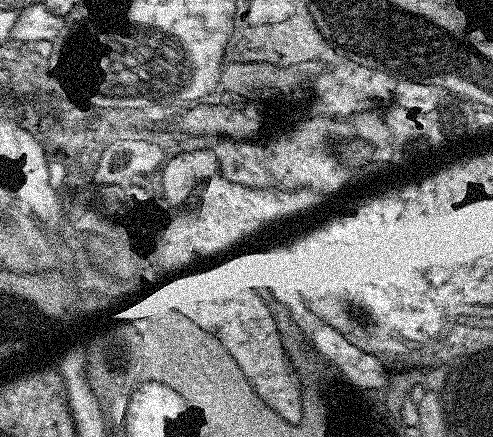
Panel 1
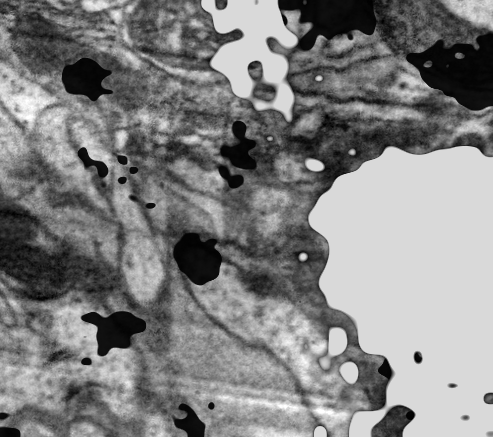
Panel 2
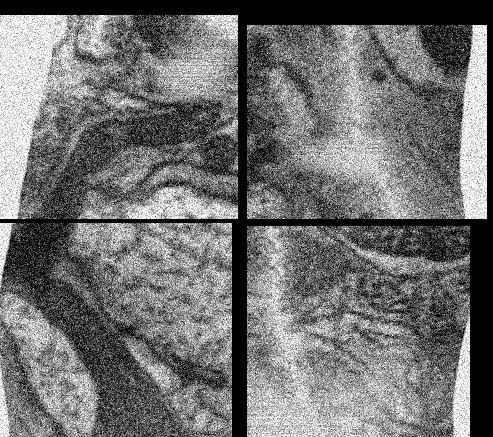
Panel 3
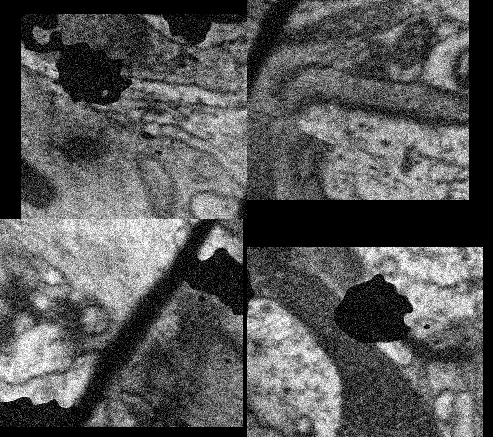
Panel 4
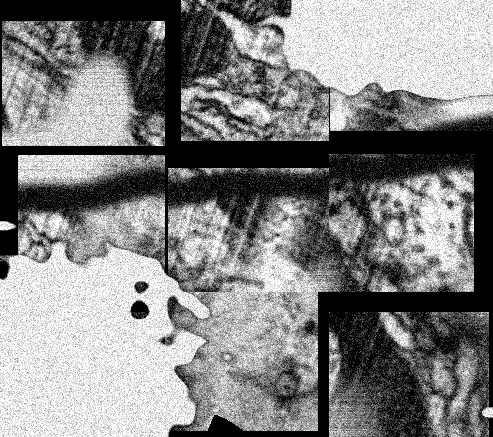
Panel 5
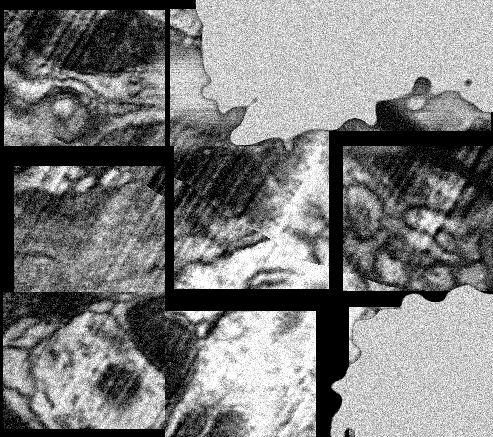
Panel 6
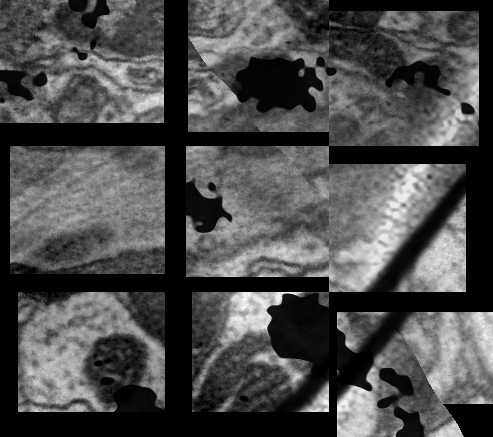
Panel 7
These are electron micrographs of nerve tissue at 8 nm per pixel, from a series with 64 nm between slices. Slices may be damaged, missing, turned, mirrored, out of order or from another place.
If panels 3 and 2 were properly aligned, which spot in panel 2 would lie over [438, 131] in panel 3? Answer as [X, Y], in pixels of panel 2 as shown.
[249, 363]

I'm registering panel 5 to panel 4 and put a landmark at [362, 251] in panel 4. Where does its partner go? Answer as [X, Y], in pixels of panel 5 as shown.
[370, 208]

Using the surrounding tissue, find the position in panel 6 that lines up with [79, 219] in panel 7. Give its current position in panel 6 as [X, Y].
[99, 264]

